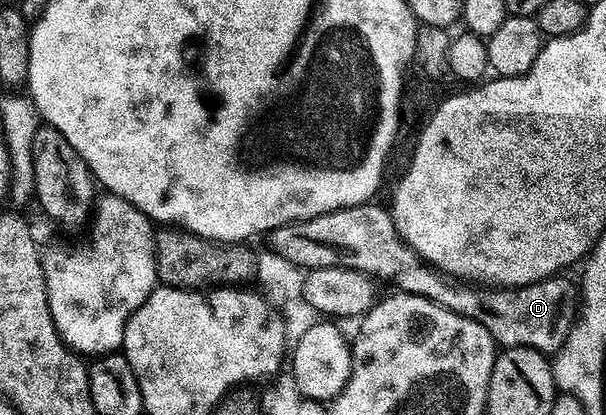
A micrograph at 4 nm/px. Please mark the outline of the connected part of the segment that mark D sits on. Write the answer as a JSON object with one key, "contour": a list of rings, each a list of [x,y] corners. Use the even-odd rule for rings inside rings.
{"contour":[[[376,202],[350,206],[342,210],[334,210],[322,214],[318,218],[299,220],[297,224],[287,224],[267,233],[267,247],[271,251],[286,258],[301,270],[309,268],[349,268],[363,272],[369,278],[393,280],[395,287],[402,292],[409,292],[415,296],[426,298],[438,306],[450,309],[454,314],[462,314],[466,318],[476,320],[492,335],[497,345],[504,348],[533,348],[545,354],[559,353],[564,347],[564,340],[575,324],[578,315],[578,288],[575,283],[563,280],[563,275],[548,276],[533,284],[521,284],[518,288],[492,288],[479,290],[470,286],[461,286],[456,282],[449,282],[443,275],[425,264],[412,248],[401,240],[396,233],[392,221],[392,213],[387,207],[379,208]]]}

